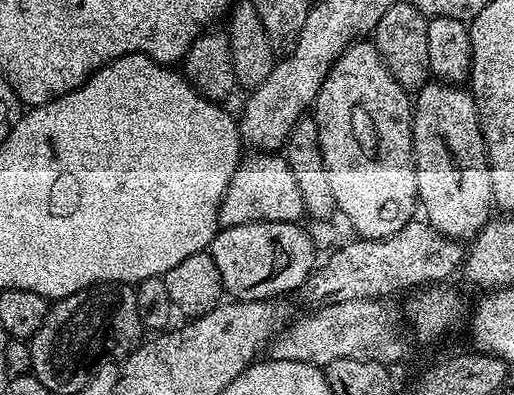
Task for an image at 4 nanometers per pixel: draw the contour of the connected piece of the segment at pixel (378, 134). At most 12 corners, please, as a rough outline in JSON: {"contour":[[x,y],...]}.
{"contour":[[375,42],[337,56],[314,118],[362,239],[418,215],[409,92]]}

